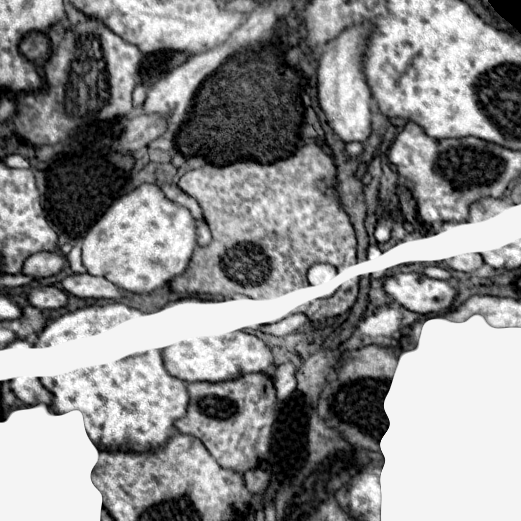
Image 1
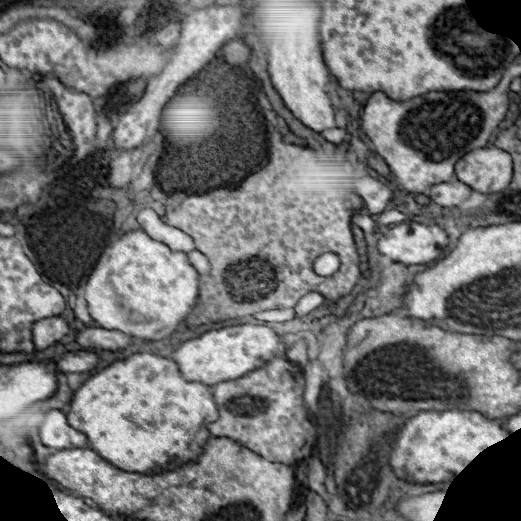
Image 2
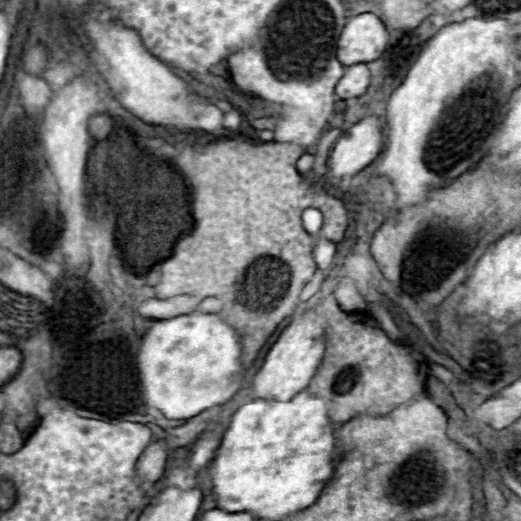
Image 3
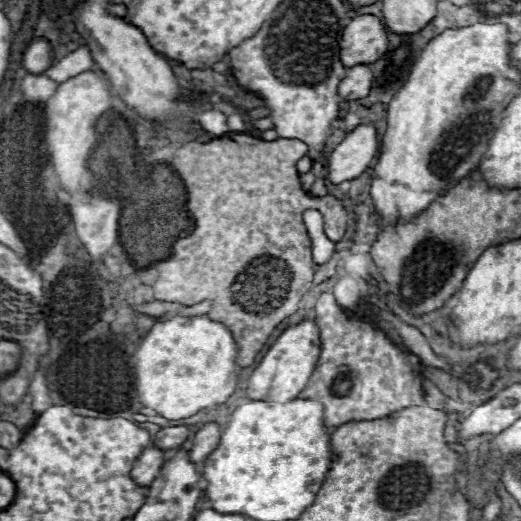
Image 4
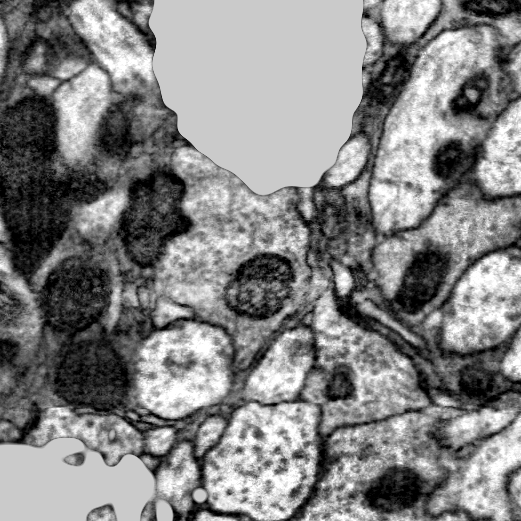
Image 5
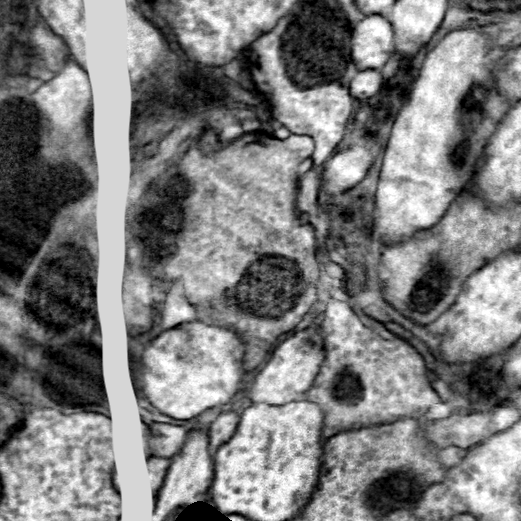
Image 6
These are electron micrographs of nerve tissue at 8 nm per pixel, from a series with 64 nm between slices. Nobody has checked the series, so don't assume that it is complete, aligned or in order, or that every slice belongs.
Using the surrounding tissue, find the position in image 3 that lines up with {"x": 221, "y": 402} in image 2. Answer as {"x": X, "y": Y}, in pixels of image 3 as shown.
{"x": 329, "y": 391}

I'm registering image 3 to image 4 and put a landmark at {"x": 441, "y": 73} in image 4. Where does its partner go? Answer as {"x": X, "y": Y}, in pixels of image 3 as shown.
{"x": 439, "y": 71}

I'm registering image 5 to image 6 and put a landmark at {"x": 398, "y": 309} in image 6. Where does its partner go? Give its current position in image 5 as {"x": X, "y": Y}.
{"x": 385, "y": 310}

